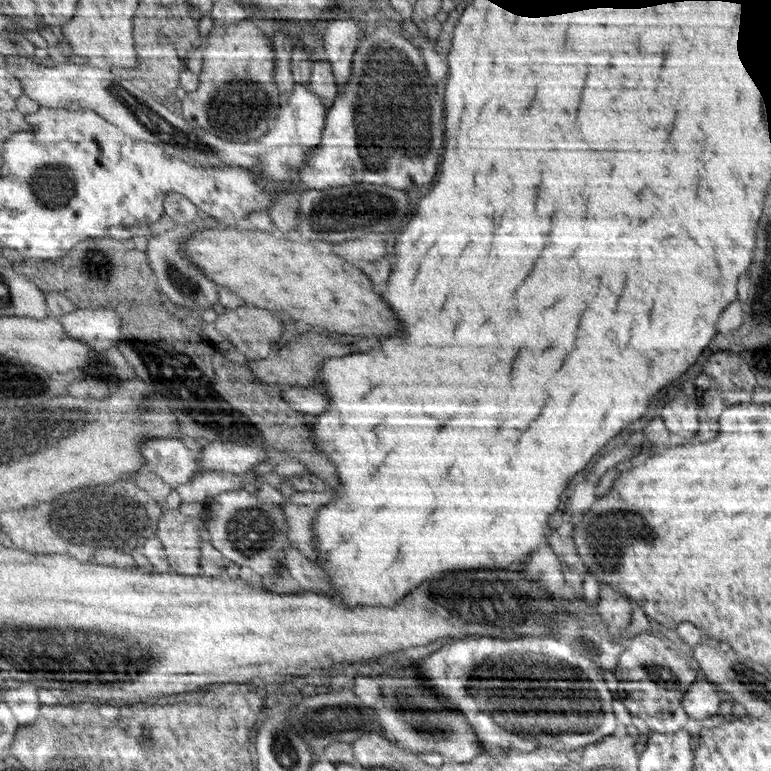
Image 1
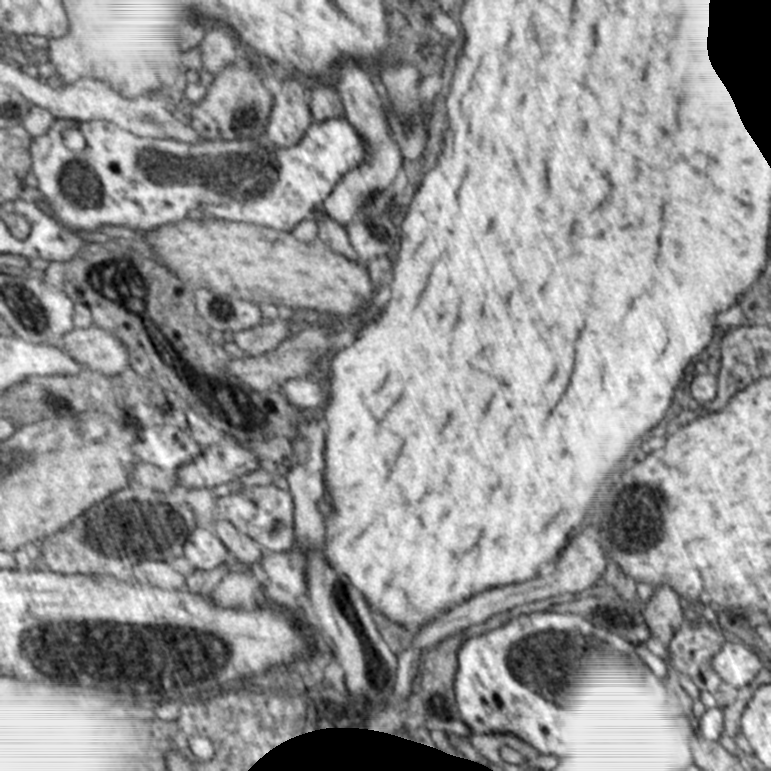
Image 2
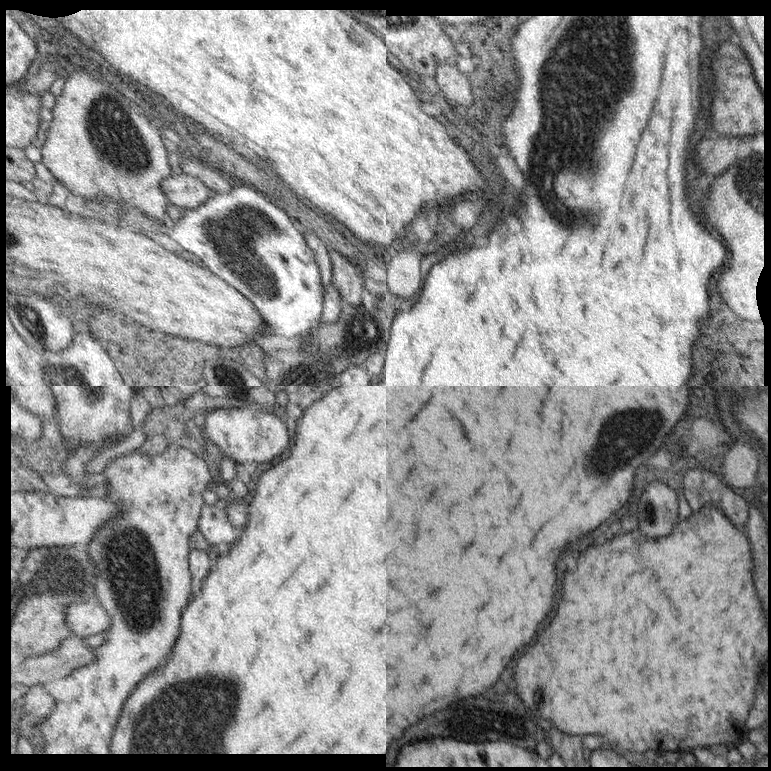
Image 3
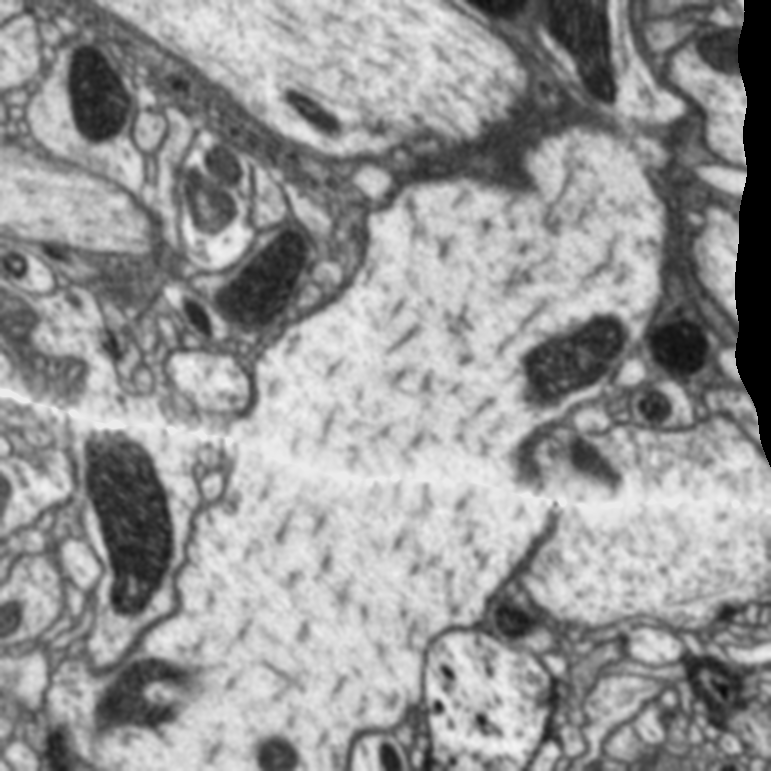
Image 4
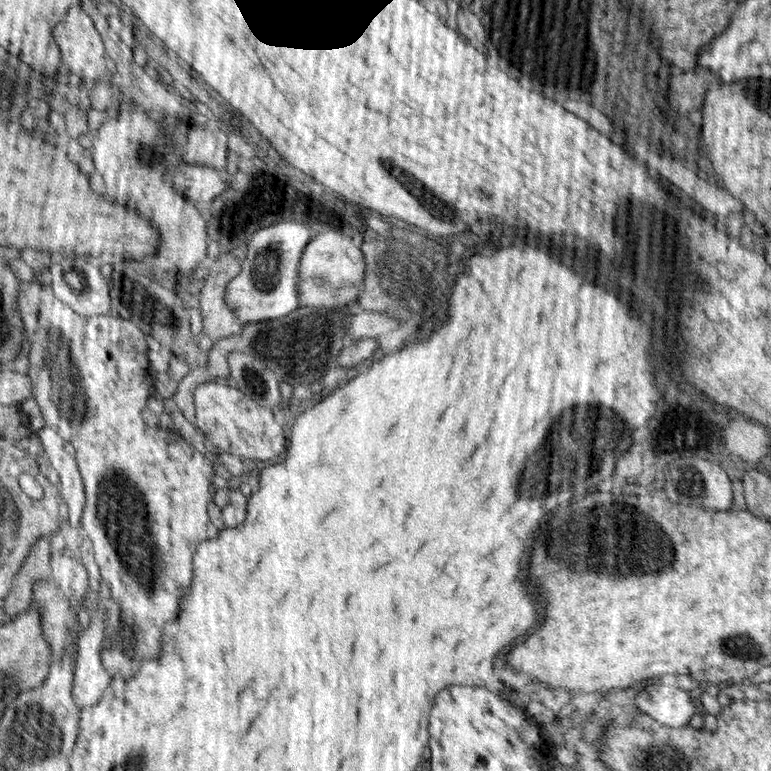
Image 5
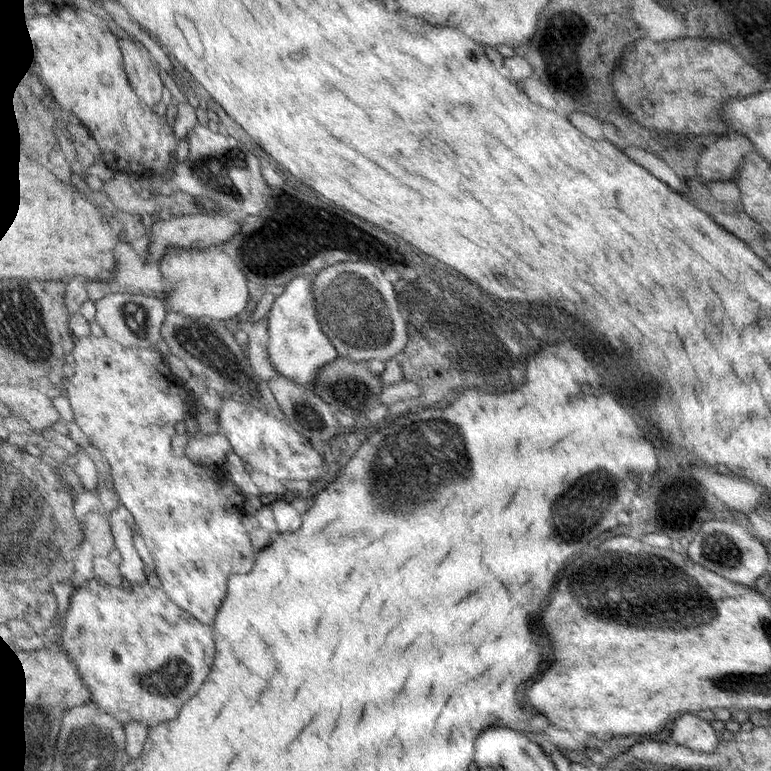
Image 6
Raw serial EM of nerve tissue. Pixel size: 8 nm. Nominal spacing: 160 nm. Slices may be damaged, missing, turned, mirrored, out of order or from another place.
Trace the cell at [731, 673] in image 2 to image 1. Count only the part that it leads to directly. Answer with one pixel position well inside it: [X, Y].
[701, 702]

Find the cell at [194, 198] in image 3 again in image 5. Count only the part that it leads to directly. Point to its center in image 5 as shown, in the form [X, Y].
[203, 184]

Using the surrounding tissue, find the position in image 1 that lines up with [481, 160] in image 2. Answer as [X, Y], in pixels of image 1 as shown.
[470, 182]

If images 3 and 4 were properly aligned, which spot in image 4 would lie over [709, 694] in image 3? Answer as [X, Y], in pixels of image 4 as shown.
[770, 556]

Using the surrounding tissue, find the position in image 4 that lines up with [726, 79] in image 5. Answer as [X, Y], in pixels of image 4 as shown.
[675, 40]

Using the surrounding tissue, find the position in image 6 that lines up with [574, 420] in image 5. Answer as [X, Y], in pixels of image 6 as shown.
[612, 466]

